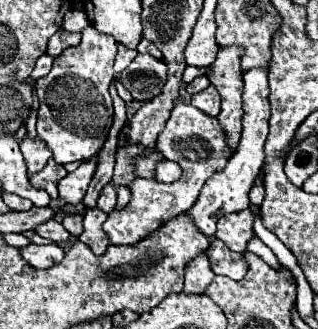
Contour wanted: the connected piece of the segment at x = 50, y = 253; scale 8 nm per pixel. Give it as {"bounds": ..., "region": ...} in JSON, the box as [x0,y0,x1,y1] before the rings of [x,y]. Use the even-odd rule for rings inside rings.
{"bounds":[20,242,64,268],"region":[[[54,242],[50,246],[30,244],[26,248],[20,248],[20,252],[22,252],[22,258],[26,258],[28,264],[32,264],[34,268],[50,268],[64,258],[62,246],[58,246]]]}

